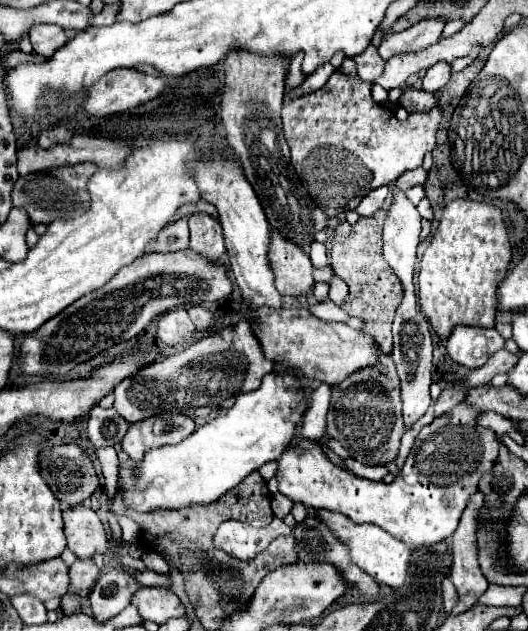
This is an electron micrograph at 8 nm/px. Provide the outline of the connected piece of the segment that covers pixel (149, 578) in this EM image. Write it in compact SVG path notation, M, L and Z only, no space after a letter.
M154 571L138 573L136 579L146 587L170 587L172 585L172 577L170 575L162 575L162 573L154 573Z

